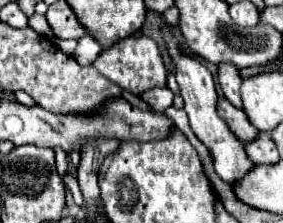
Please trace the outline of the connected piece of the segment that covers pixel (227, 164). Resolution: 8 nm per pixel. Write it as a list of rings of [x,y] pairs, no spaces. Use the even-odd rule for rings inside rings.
[[[164,29],[164,39],[166,39],[168,51],[174,59],[174,65],[176,65],[176,81],[180,85],[180,95],[184,97],[184,111],[188,113],[190,127],[192,127],[194,135],[208,147],[218,177],[222,181],[230,183],[230,185],[236,185],[240,179],[244,179],[244,173],[250,173],[256,167],[256,163],[246,155],[244,147],[232,135],[228,125],[220,119],[220,115],[218,115],[218,95],[216,95],[216,87],[214,87],[210,71],[200,61],[196,61],[192,57],[186,57],[178,51],[176,39],[170,35],[170,29]]]

